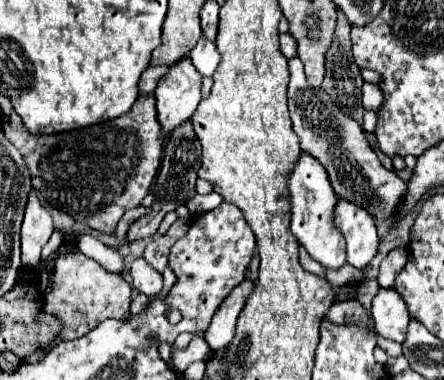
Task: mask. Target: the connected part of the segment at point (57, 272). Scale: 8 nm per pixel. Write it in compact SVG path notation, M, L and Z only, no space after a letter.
M78 248L64 250L54 264L52 290L44 294L44 308L62 322L62 334L54 338L54 344L80 338L94 330L102 320L130 320L130 286L112 272L106 272L96 260L86 258Z

